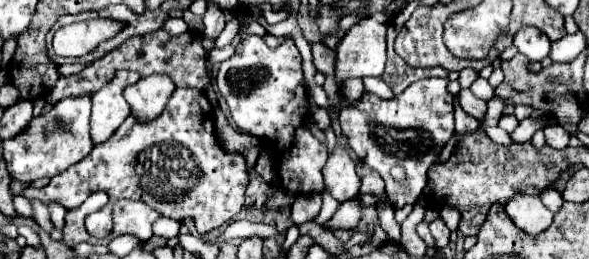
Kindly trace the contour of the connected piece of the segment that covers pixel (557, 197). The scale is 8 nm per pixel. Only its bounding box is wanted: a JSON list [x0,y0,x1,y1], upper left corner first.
[538,187,562,213]

